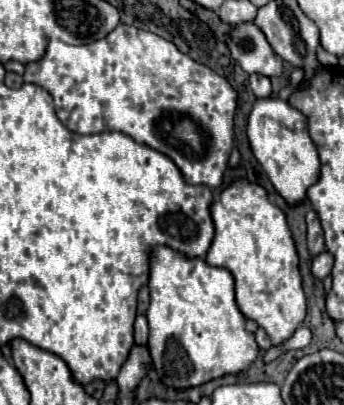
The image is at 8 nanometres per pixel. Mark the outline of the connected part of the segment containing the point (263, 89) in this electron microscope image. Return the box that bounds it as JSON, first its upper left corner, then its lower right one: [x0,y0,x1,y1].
[250,74,272,98]

